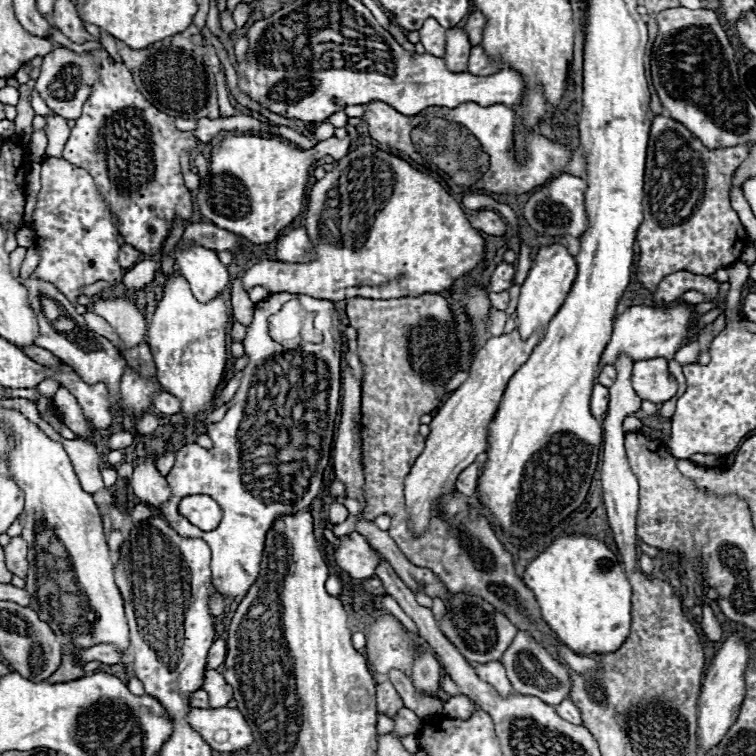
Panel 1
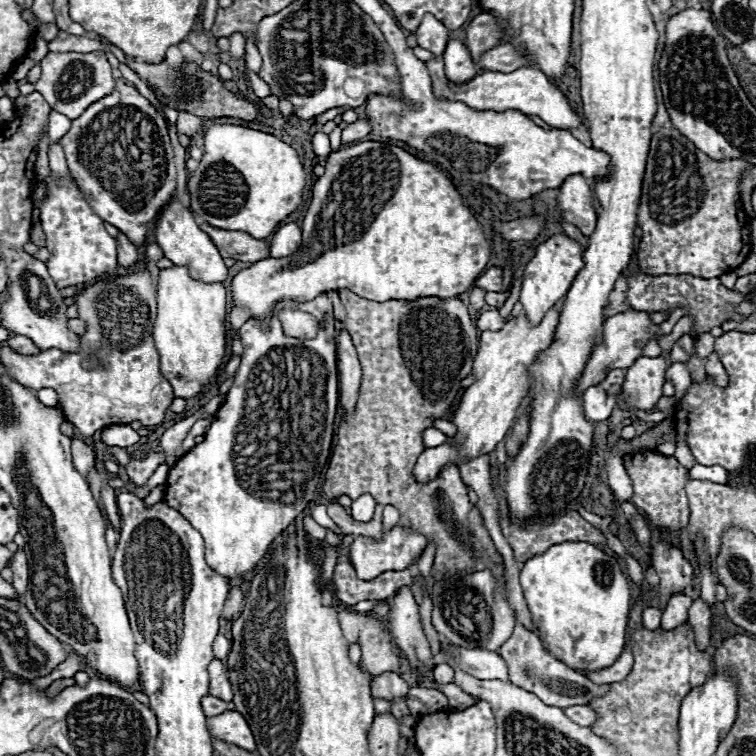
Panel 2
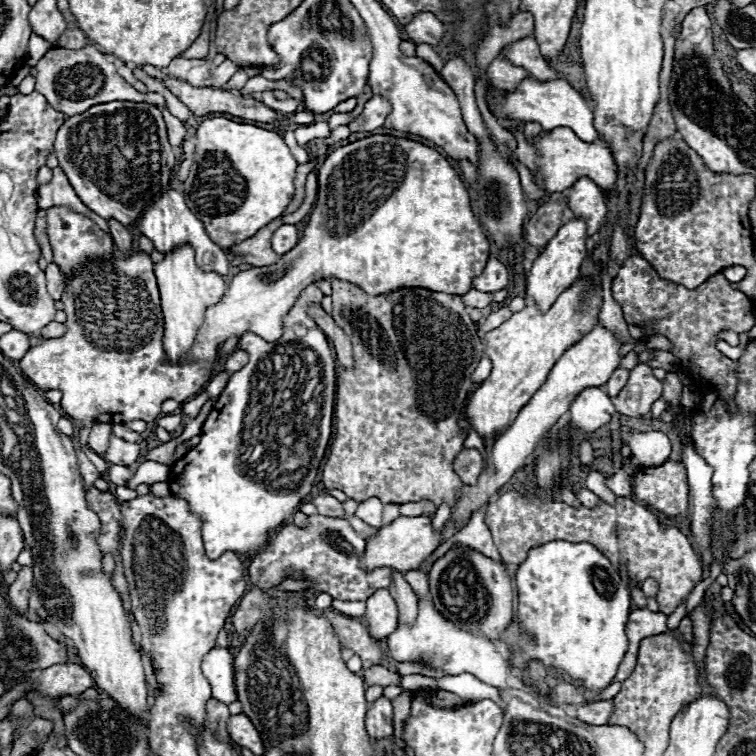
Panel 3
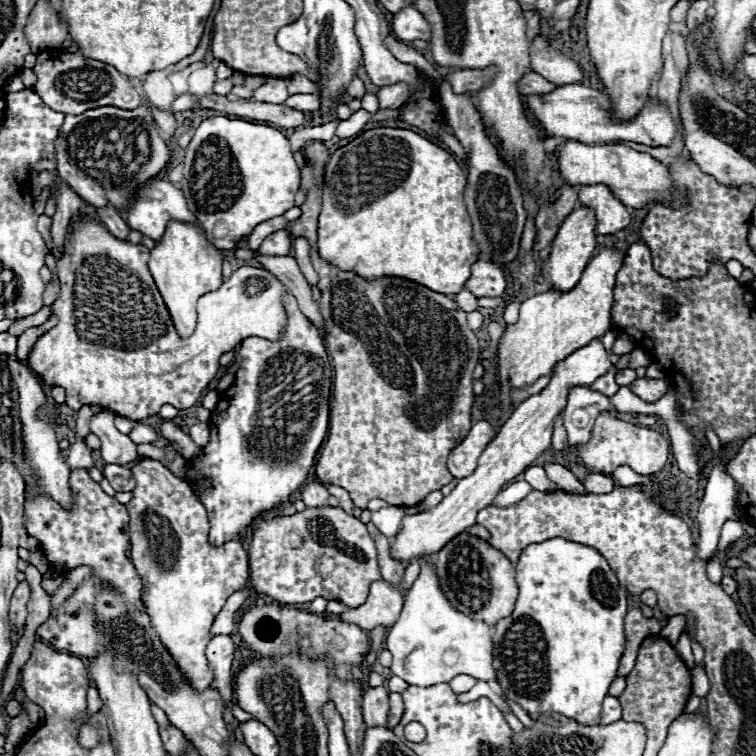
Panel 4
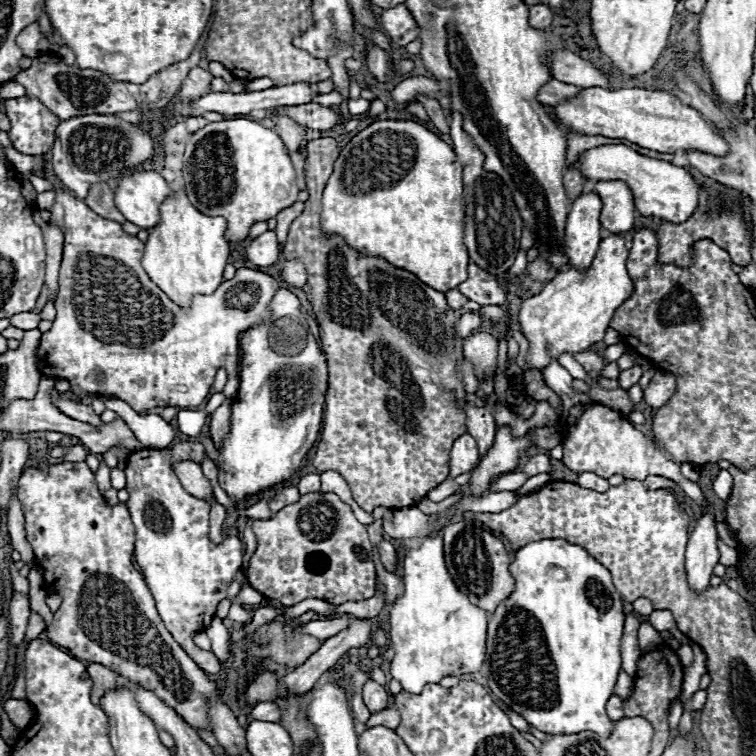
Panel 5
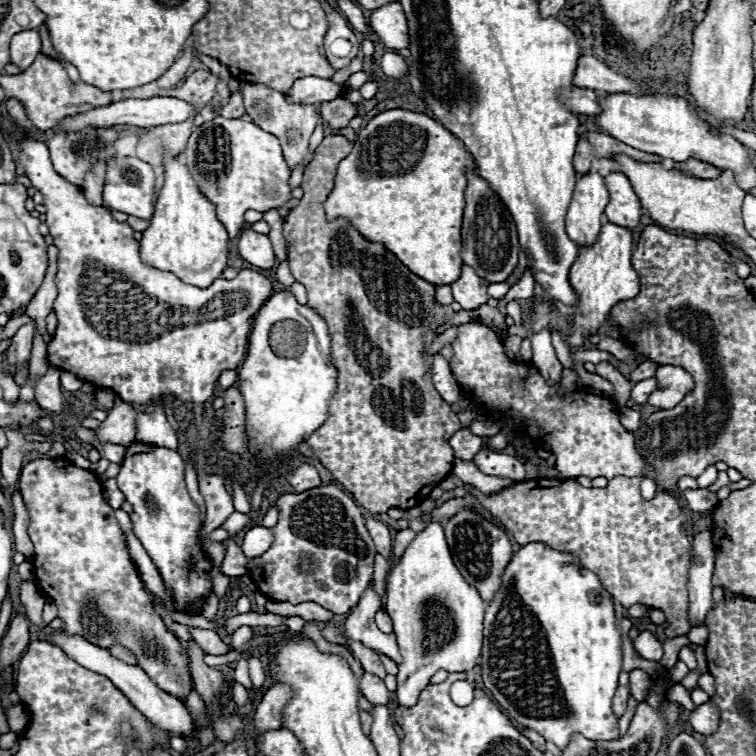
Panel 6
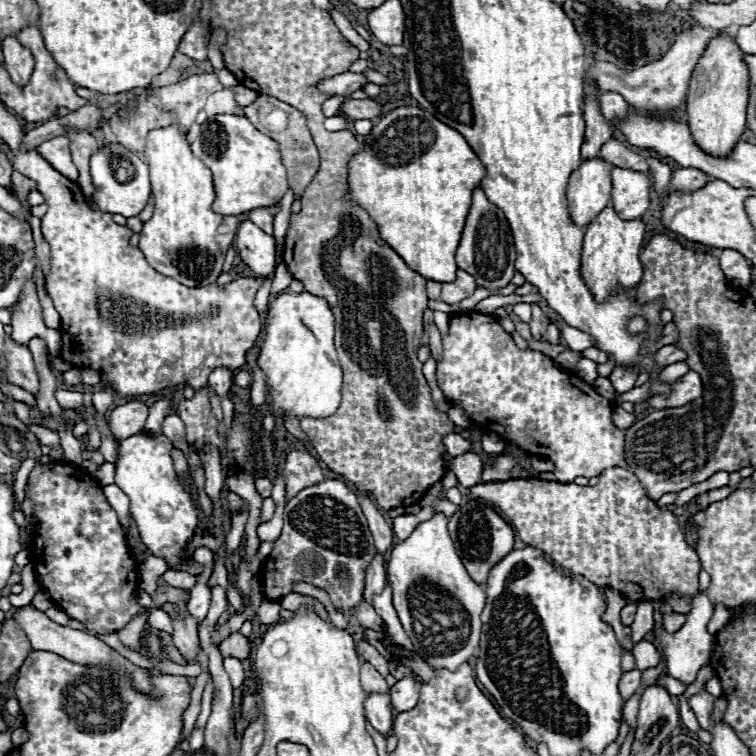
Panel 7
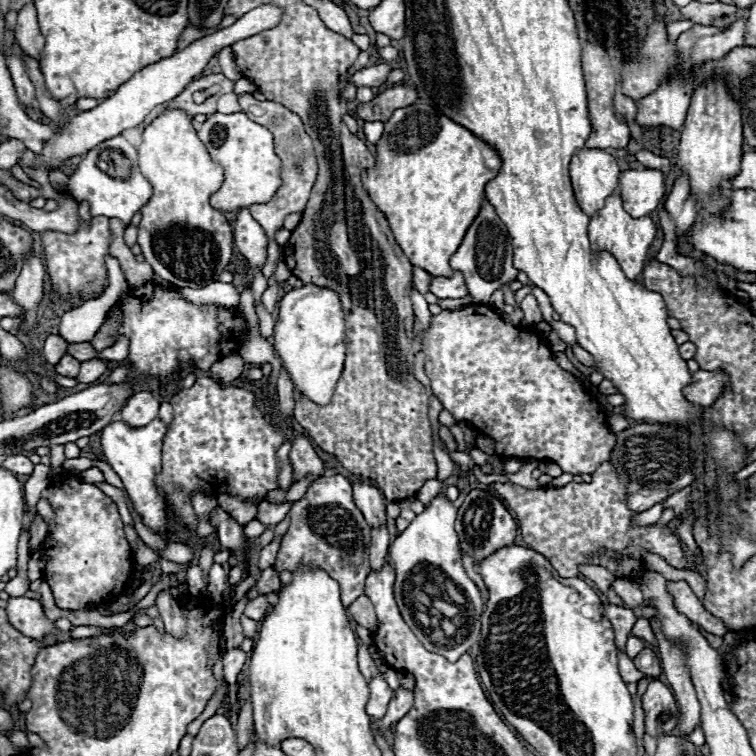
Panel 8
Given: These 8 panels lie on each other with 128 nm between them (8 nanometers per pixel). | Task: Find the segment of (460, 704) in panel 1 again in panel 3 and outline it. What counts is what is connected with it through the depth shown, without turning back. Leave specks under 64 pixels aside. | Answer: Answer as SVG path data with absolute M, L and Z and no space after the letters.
M410 674L410 676L400 676L398 682L400 688L404 690L418 690L418 688L438 688L436 678L428 678L428 676L420 676L420 674Z

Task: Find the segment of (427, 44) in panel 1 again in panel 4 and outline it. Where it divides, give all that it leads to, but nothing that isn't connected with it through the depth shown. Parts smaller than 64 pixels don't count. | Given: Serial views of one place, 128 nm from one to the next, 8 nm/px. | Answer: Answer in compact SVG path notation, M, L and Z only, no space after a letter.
M406 6L400 12L392 14L390 26L392 26L394 36L402 42L414 42L414 40L428 40L430 38L430 24L412 6Z

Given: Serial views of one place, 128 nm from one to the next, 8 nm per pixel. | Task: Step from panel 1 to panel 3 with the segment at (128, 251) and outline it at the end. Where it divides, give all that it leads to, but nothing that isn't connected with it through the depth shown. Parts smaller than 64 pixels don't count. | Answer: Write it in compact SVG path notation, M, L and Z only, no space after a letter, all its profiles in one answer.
M108 218L108 228L110 228L110 236L114 238L116 248L120 252L128 252L132 248L132 234L130 234L130 230L124 224L116 222L114 218Z

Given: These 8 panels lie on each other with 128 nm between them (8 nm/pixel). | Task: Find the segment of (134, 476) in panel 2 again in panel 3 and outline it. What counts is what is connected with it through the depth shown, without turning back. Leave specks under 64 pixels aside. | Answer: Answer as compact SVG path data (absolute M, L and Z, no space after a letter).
M110 434L108 450L104 454L104 458L108 462L122 464L122 466L132 466L138 460L138 454L140 454L140 446L138 444L130 444L130 442L126 442L126 440L116 438L114 434Z

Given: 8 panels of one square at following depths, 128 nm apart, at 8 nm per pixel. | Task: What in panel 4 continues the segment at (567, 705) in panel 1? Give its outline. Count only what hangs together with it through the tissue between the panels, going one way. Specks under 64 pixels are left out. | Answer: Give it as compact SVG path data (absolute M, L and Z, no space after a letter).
M606 696L602 704L602 714L600 714L600 724L612 724L622 718L622 708L616 696Z

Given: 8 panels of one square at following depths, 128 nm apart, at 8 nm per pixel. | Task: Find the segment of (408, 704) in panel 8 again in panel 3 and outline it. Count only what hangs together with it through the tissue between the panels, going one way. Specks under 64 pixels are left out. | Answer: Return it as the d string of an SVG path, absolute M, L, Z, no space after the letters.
M420 600L418 602L418 616L412 624L398 626L388 638L388 650L394 660L398 662L422 662L430 670L440 670L446 676L458 676L458 674L472 674L478 680L496 686L506 688L506 662L496 650L494 642L488 642L482 634L468 634L466 630L460 630L458 626L452 626L434 606L432 600Z

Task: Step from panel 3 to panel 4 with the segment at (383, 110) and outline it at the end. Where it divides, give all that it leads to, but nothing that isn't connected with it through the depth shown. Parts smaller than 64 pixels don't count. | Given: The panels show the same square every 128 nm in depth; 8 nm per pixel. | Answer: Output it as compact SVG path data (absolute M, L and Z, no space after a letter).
M398 82L392 86L384 86L378 92L380 98L380 108L400 108L408 98L412 96L412 86Z

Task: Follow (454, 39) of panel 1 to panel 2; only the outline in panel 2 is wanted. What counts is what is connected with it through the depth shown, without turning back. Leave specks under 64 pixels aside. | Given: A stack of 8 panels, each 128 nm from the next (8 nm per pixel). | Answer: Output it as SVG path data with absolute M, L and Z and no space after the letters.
M458 40L448 42L448 46L442 54L442 60L444 60L444 66L446 66L446 78L450 82L464 84L464 82L470 82L478 74L476 66L470 58L468 48Z

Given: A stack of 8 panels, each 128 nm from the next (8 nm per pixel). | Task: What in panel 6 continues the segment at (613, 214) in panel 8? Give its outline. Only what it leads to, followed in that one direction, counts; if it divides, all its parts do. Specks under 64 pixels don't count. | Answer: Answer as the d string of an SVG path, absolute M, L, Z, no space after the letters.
M604 222L598 234L598 240L590 246L580 248L580 254L576 262L570 268L570 284L578 294L578 304L566 312L566 308L558 308L556 304L538 302L530 312L530 328L532 332L538 332L542 328L558 330L562 332L564 340L570 346L582 346L590 334L594 334L598 328L604 326L608 312L616 302L634 298L640 288L638 274L632 266L632 250L634 250L634 236L632 230L626 226L616 226L612 222Z

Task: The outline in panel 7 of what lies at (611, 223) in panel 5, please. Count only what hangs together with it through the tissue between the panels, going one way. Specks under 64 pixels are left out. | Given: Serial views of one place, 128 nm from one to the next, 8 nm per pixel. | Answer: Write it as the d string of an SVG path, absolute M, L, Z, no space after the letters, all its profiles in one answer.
M612 168L612 206L622 220L636 220L650 206L652 180L648 172Z

